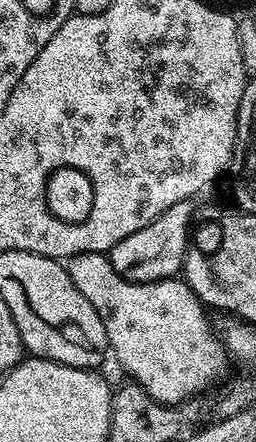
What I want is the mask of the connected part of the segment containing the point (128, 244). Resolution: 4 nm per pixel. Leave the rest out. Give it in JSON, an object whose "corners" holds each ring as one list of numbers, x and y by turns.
{"corners":[[184,199,167,213,159,213,151,225,143,225,131,237,123,237,119,245,115,245,109,252,109,260,115,269,128,283,150,283,160,279,172,279,182,274,185,265,185,254,191,242,191,228,195,222,195,207,190,200]]}

